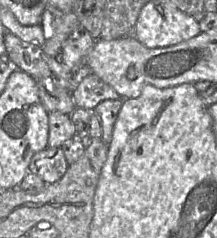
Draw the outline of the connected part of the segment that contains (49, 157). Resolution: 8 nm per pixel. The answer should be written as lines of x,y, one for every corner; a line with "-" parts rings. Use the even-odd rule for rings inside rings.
47,147
32,156
28,170
47,185
58,181
66,173
68,166
60,147

